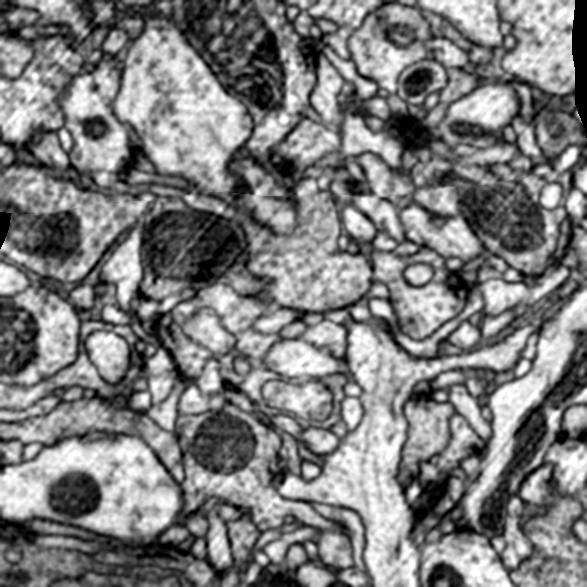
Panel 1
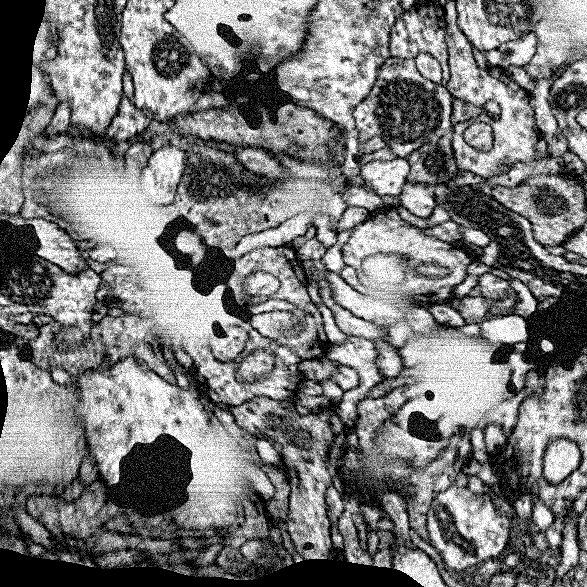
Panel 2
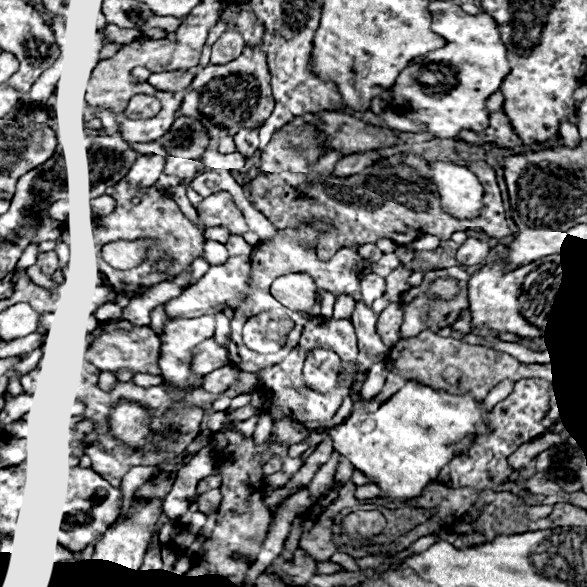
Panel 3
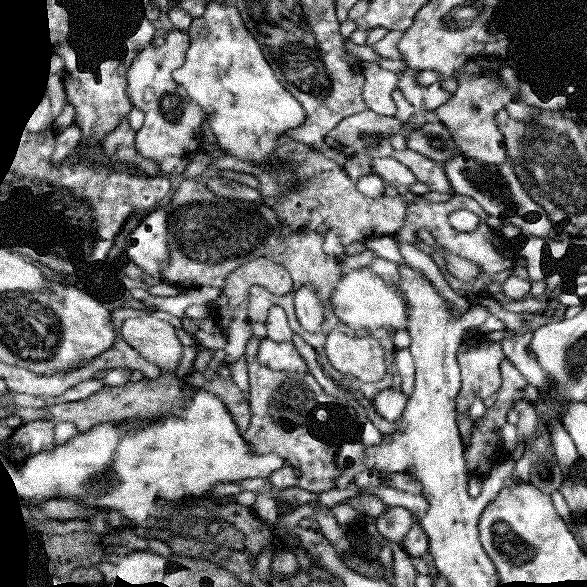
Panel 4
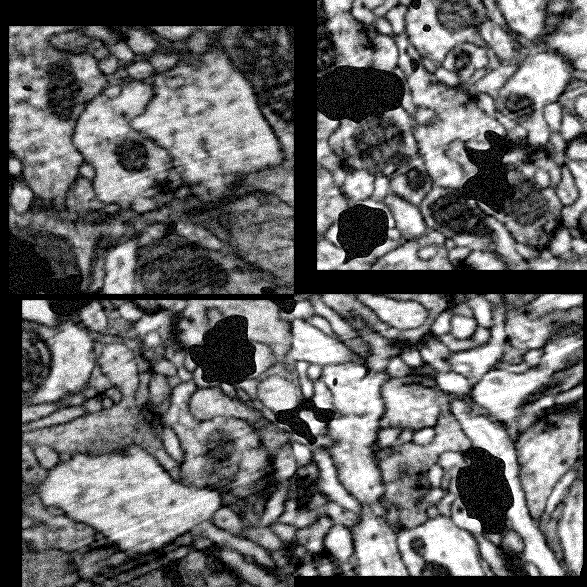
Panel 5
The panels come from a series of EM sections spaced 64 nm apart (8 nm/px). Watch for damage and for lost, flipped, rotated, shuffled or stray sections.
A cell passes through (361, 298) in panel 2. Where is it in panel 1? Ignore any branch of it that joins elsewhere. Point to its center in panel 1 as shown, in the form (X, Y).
(292, 358)

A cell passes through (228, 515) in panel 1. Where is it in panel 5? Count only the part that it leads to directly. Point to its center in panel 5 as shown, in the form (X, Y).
(226, 519)

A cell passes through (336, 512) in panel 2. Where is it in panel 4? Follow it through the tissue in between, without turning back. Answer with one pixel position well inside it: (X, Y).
(395, 524)

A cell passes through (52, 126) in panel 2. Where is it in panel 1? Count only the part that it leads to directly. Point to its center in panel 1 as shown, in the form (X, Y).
(5, 156)

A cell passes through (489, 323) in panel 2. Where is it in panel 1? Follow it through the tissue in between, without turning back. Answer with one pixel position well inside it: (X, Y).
(574, 350)

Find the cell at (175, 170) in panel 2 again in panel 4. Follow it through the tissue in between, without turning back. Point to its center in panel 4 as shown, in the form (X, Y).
(148, 248)

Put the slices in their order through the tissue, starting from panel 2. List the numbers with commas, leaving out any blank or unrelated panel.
2, 3, 5, 4, 1

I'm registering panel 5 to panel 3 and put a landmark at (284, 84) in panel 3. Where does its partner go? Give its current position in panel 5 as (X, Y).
(322, 126)

